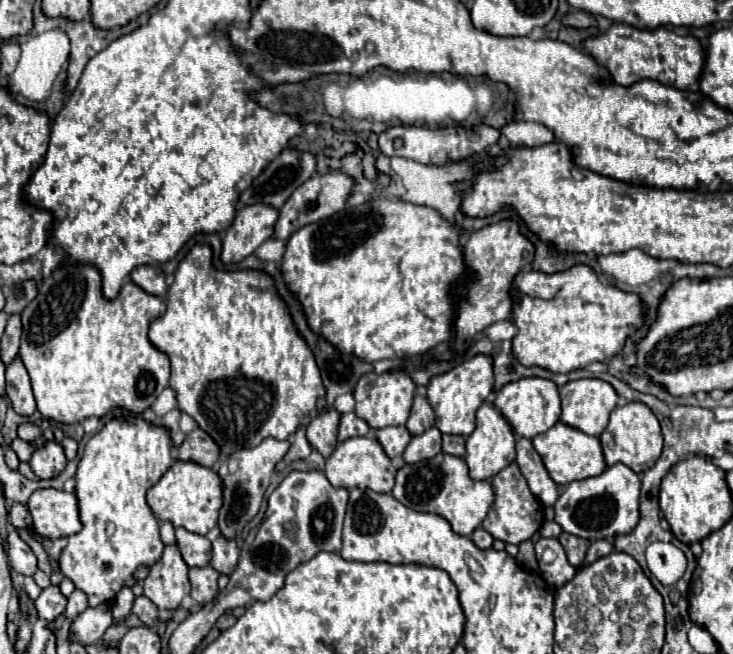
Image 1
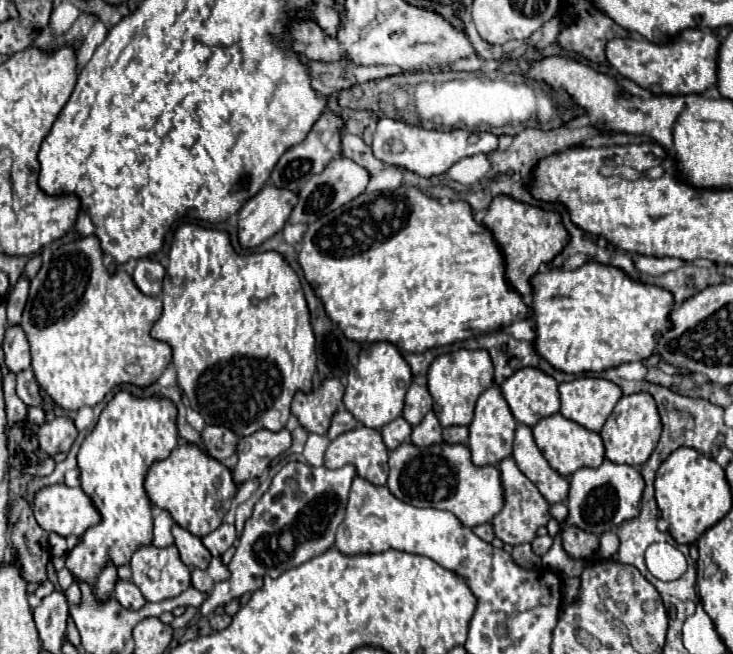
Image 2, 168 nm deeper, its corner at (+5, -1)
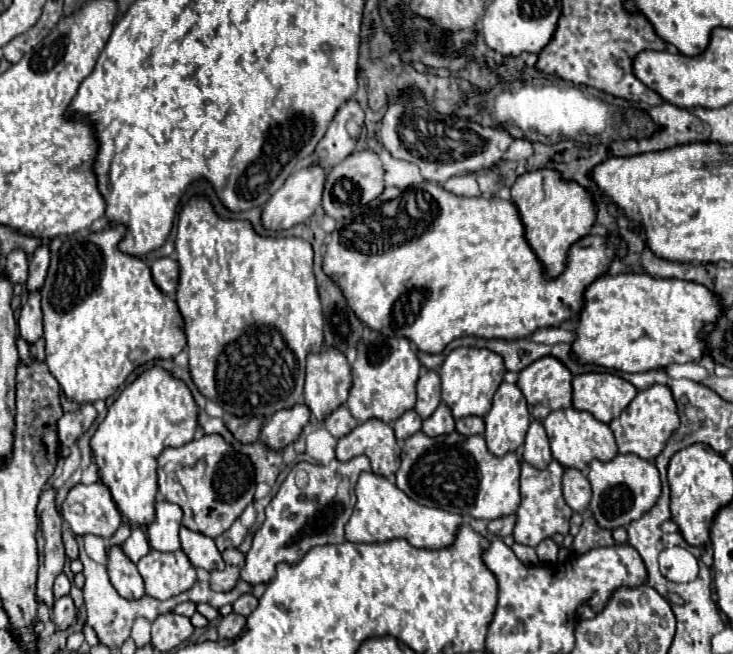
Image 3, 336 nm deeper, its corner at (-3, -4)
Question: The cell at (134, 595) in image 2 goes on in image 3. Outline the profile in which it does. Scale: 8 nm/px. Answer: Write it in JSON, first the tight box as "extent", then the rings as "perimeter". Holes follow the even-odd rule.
{"extent":[107,546,145,600],"perimeter":[[[121,546],[107,548],[107,572],[111,584],[123,598],[137,600],[145,594],[141,574],[137,566],[129,560],[129,556],[121,550]]]}

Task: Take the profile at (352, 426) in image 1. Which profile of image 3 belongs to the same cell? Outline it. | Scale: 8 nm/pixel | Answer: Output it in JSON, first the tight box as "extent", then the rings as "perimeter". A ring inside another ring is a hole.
{"extent":[325,404,357,438],"perimeter":[[[341,404],[337,410],[333,410],[327,418],[325,418],[325,428],[335,436],[335,438],[341,438],[345,434],[349,434],[355,426],[357,426],[357,420],[351,416],[349,408],[345,404]]]}

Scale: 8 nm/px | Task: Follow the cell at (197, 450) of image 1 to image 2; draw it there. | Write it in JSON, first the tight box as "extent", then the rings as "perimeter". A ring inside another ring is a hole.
{"extent":[201,425,237,461],"perimeter":[[[207,425],[201,431],[201,439],[203,439],[203,451],[217,461],[225,461],[227,457],[231,457],[235,453],[235,439],[237,437],[225,427]]]}

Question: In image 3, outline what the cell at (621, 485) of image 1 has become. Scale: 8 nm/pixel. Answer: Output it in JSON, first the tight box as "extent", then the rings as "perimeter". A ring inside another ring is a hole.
{"extent":[587,454,661,530],"perimeter":[[[617,454],[609,462],[593,460],[587,478],[593,488],[593,498],[591,498],[589,510],[595,516],[595,520],[599,522],[599,526],[609,528],[609,530],[615,530],[619,526],[625,528],[633,520],[647,514],[655,506],[655,502],[661,494],[661,480],[659,480],[659,472],[657,472],[655,464],[639,458],[637,454]]]}

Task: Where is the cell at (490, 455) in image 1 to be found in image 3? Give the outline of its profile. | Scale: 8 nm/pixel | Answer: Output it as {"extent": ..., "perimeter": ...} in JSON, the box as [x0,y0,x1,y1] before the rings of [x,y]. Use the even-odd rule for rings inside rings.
{"extent":[485,382,531,456],"perimeter":[[[503,382],[495,392],[493,408],[485,416],[487,448],[495,456],[517,450],[525,442],[529,422],[531,414],[521,388],[517,384]]]}

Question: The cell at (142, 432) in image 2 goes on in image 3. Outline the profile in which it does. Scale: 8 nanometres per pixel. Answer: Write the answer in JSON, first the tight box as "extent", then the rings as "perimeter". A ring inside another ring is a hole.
{"extent":[91,366,199,526],"perimeter":[[[161,366],[145,370],[135,382],[131,382],[119,398],[109,406],[105,420],[99,424],[91,438],[91,448],[95,462],[99,466],[99,476],[105,486],[109,486],[113,500],[117,502],[123,518],[133,526],[145,526],[155,516],[155,494],[157,494],[157,456],[169,446],[183,446],[193,440],[195,430],[199,428],[197,404],[191,390],[181,378],[175,378]]]}

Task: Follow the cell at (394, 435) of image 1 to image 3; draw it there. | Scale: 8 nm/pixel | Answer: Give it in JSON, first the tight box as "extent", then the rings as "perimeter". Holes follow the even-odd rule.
{"extent":[391,410,423,440],"perimeter":[[[409,410],[403,416],[399,416],[391,426],[395,430],[397,440],[407,440],[409,436],[413,436],[415,432],[421,430],[421,422],[423,422],[421,416],[415,410]]]}

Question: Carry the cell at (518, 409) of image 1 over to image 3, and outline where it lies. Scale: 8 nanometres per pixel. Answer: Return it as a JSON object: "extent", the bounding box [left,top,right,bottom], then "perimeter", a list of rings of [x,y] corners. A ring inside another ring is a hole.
{"extent":[517,356,571,420],"perimeter":[[[543,356],[519,374],[517,384],[535,420],[543,420],[549,412],[571,406],[571,378],[569,368],[555,356]]]}

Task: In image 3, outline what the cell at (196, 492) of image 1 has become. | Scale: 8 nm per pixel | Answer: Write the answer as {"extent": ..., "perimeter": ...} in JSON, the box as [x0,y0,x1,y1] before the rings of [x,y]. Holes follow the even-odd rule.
{"extent":[157,434,255,538],"perimeter":[[[203,434],[203,438],[191,440],[179,448],[165,448],[157,456],[157,474],[159,474],[159,492],[167,502],[179,504],[183,508],[183,524],[189,530],[201,532],[205,536],[217,538],[225,532],[245,510],[247,504],[253,502],[255,494],[255,468],[249,456],[241,456],[231,444],[223,440],[219,434]]]}

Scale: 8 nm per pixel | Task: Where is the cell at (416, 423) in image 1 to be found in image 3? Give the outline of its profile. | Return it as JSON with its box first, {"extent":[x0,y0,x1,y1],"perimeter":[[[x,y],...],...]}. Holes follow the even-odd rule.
{"extent":[415,370,441,418],"perimeter":[[[427,370],[417,382],[415,410],[421,418],[429,418],[441,402],[441,380],[437,370]]]}

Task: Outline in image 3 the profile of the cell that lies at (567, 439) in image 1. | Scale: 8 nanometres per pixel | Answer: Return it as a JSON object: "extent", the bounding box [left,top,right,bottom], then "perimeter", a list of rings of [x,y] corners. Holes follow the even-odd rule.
{"extent":[543,408,617,470],"perimeter":[[[563,408],[563,410],[553,410],[545,420],[543,426],[547,430],[547,436],[551,440],[551,452],[553,458],[559,460],[565,468],[579,468],[583,470],[591,460],[611,460],[617,456],[617,444],[613,438],[611,428],[605,422],[599,422],[593,414],[577,408]]]}

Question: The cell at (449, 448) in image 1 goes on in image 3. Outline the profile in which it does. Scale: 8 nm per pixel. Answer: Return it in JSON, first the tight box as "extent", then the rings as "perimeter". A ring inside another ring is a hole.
{"extent":[457,416,485,436],"perimeter":[[[465,416],[457,420],[457,432],[471,436],[471,434],[483,434],[485,432],[485,422],[479,416]]]}

